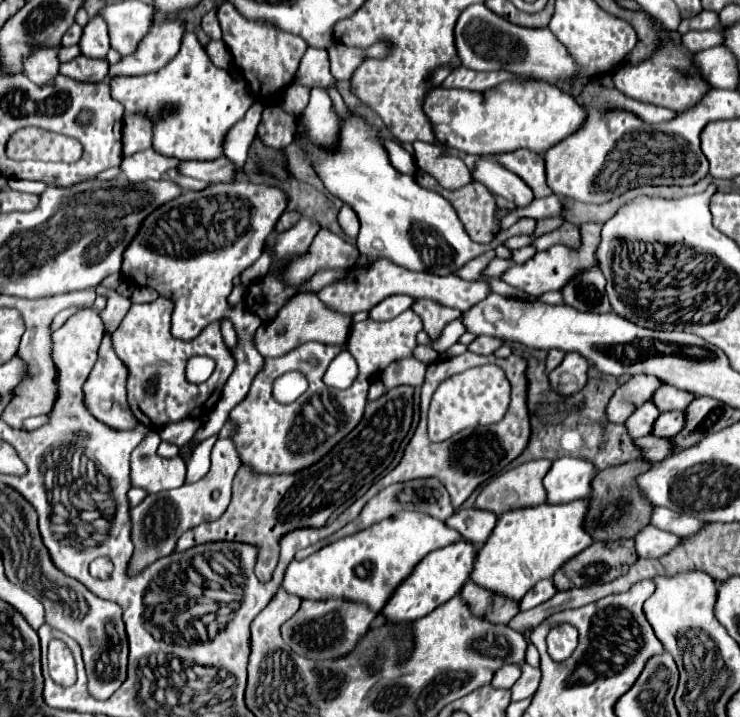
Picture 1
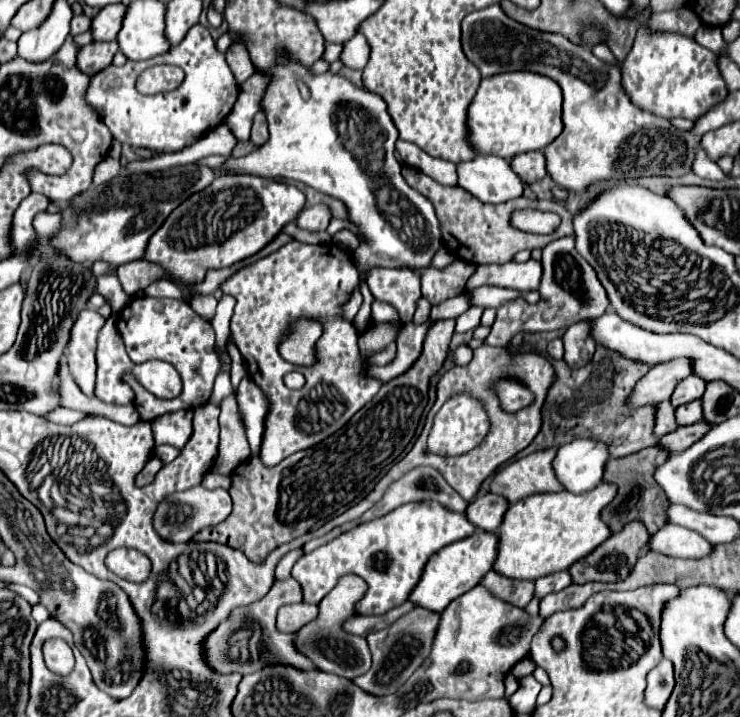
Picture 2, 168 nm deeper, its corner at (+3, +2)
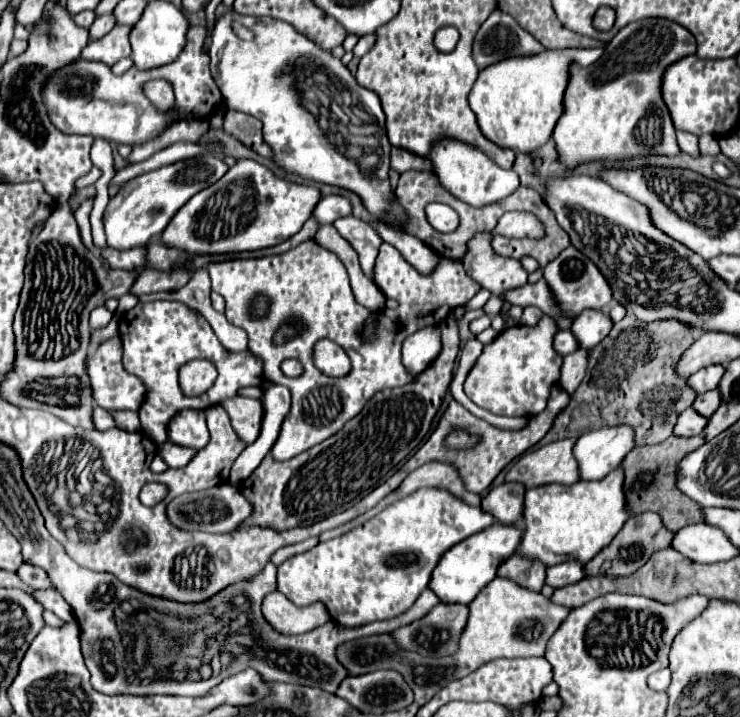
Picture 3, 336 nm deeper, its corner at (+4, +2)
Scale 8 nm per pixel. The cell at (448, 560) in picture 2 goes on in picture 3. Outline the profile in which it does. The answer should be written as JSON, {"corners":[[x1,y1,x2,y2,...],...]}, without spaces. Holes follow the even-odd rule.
{"corners":[[496,523,460,541,460,545,454,545,452,549,448,549,448,553,444,553,444,557,440,559,440,565,436,565,434,569,434,575,428,587,436,593,436,597,440,597,442,603,470,603,478,595,478,591,496,577,498,565,506,561,510,555,514,555,514,549,518,547,520,537,522,537,520,529,512,525]]}

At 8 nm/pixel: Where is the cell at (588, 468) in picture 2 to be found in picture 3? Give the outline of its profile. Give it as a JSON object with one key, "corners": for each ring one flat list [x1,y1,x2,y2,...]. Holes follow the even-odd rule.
{"corners":[[628,425,602,427,598,431,582,433,574,445,574,457,582,481,596,481,606,477,620,465,626,453,634,447,634,433]]}

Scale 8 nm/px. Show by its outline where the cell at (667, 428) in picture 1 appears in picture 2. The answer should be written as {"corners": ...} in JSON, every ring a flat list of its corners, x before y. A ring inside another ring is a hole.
{"corners":[[697,399,697,401,691,401,691,403,687,403,687,405,677,407,675,415,677,415,677,423,679,423,679,425,693,425,693,423,701,421,701,419,703,419,701,399]]}

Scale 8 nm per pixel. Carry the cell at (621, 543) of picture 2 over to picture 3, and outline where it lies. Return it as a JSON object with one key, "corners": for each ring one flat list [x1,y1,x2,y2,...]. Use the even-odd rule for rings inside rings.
{"corners":[[640,513,640,515,634,515,630,517,624,527,620,529,620,533,610,541,610,545,606,545,594,559,590,559,586,565,584,565,584,573,586,577,596,577,596,575,608,575,612,571,612,563,614,563,614,577,626,577,626,575,632,575,636,573,636,569,640,569,646,559,658,551,658,549,666,549,672,541,674,533,670,533,660,517,656,513]]}

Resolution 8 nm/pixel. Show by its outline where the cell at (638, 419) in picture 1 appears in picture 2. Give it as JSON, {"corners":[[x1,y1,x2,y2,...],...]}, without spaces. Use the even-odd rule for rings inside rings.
{"corners":[[663,401,657,405,657,437,665,437,667,433,675,431,679,425,675,421,675,407,669,401]]}

